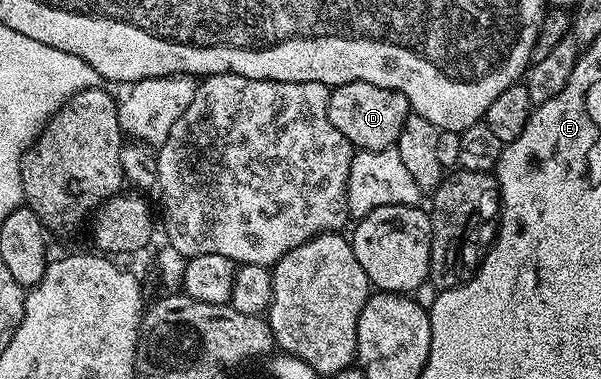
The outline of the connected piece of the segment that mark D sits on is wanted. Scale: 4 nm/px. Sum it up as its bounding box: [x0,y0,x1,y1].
[329,81,411,151]

